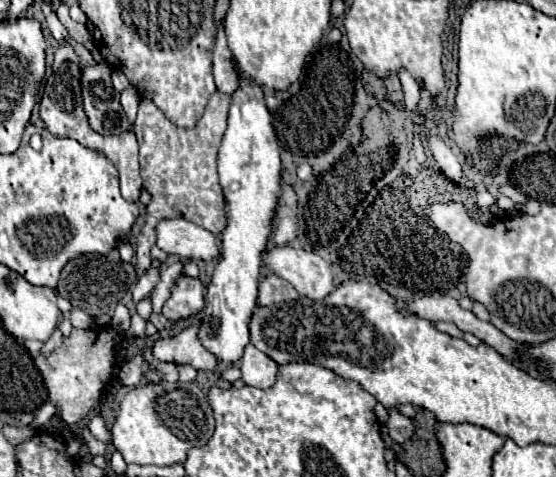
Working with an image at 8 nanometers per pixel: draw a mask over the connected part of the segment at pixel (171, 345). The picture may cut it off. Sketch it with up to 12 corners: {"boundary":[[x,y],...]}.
{"boundary":[[197,326],[153,344],[153,356],[195,370],[217,368]]}

